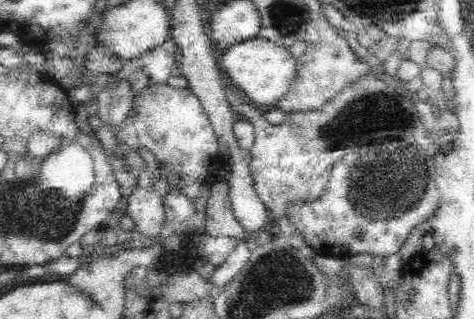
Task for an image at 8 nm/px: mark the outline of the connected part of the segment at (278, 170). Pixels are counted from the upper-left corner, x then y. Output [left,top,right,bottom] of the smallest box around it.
[225,70,441,222]

